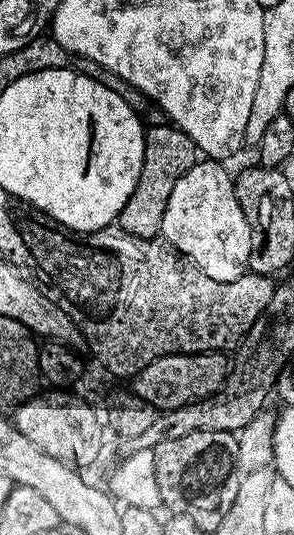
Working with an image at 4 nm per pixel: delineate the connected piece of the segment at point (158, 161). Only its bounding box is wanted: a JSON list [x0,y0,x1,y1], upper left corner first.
[117,123,197,240]

